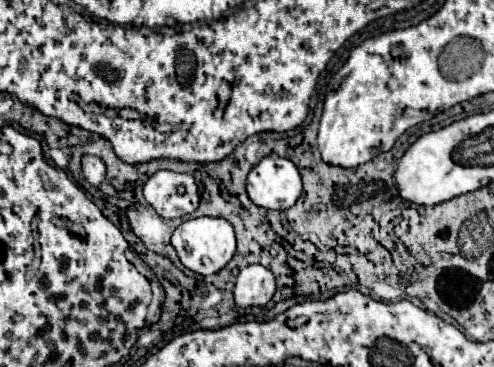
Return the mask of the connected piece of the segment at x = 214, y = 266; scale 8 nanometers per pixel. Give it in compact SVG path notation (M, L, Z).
M191 218L181 222L173 236L171 236L171 244L179 254L179 260L183 262L185 268L193 270L195 274L215 274L221 268L225 268L229 264L229 260L235 254L235 232L233 226L225 220L225 218Z

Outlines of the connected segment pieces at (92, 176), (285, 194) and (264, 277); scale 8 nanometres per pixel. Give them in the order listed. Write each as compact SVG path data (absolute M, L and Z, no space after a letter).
M97 156L83 157L81 161L81 172L84 178L96 187L106 178L106 166Z
M267 156L247 176L249 198L269 210L287 210L301 196L301 176L289 158Z
M261 264L245 266L235 280L235 304L241 308L265 306L275 294L275 278Z

